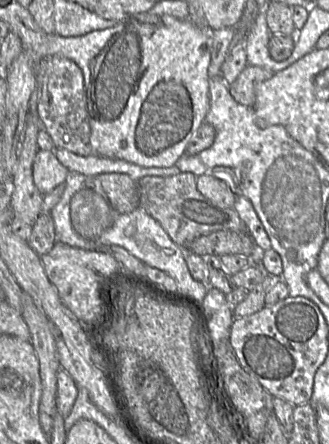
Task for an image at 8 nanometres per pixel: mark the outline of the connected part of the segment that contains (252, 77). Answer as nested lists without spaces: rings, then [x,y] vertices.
[[[248,64],[236,80],[228,86],[228,90],[237,103],[253,108],[257,86],[273,75],[273,72],[262,67]]]

